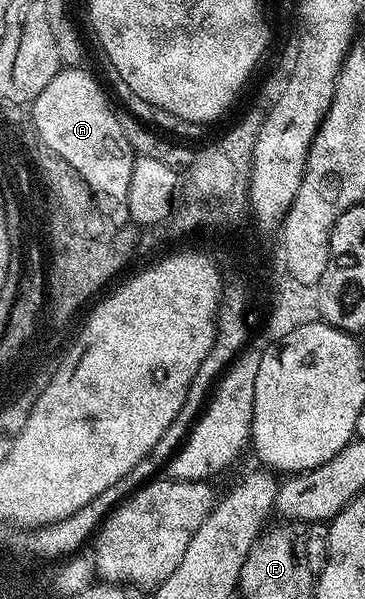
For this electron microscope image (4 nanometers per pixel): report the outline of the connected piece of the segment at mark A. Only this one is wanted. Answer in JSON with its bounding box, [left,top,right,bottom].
[31,66,135,196]

